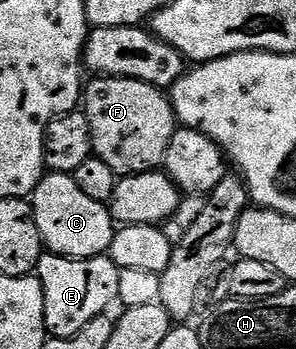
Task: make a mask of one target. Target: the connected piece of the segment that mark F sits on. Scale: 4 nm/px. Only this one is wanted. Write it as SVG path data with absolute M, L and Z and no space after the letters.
M93 76L83 90L83 113L91 124L95 157L118 176L152 174L164 167L167 144L171 144L171 136L179 128L166 91L134 78Z

